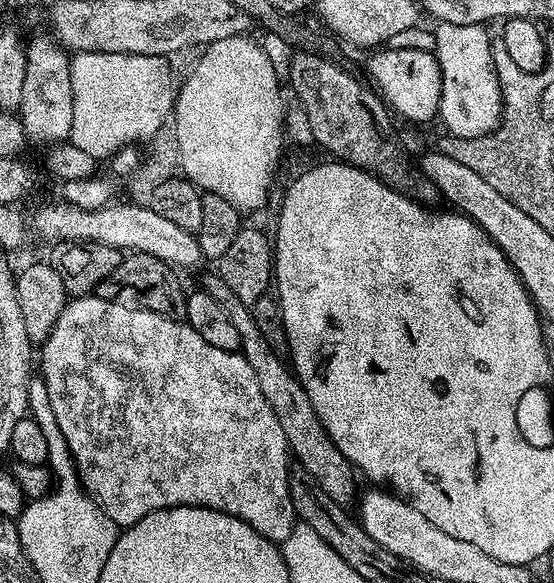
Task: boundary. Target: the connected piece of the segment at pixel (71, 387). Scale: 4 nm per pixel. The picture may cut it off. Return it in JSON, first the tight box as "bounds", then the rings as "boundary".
{"bounds":[38,295,298,543],"boundary":[[[76,295],[65,304],[62,315],[58,315],[58,321],[39,346],[38,365],[39,361],[40,373],[44,376],[44,393],[48,396],[48,405],[52,408],[53,419],[56,420],[55,432],[65,439],[84,492],[118,527],[138,523],[138,519],[159,509],[201,505],[250,523],[254,531],[271,541],[282,543],[290,535],[298,518],[288,490],[290,454],[286,435],[282,435],[282,423],[278,423],[278,415],[274,415],[266,395],[262,395],[262,387],[258,387],[258,375],[254,375],[254,367],[246,363],[243,352],[231,353],[222,347],[213,347],[211,343],[206,343],[206,339],[202,339],[202,335],[198,335],[198,331],[176,317],[163,317],[154,311],[126,307],[118,299],[107,301],[95,295]]]}

